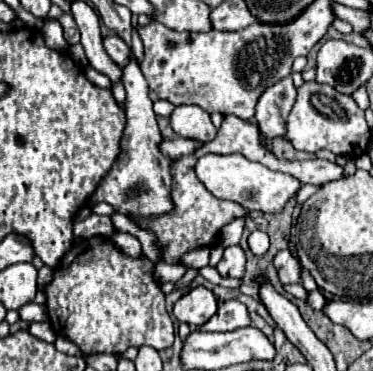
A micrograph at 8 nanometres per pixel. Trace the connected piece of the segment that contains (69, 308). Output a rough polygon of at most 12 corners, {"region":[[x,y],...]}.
{"region":[[78,240],[46,294],[82,354],[166,350],[154,264]]}

